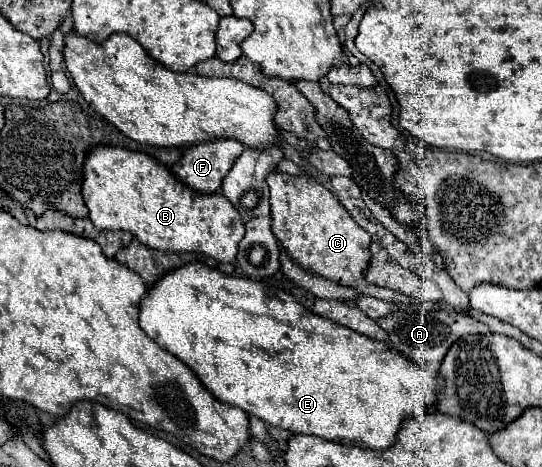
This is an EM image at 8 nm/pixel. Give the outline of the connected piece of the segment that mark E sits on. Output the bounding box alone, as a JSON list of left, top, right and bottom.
[140,263,442,449]

